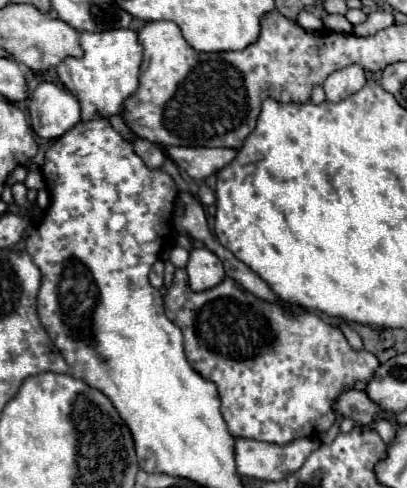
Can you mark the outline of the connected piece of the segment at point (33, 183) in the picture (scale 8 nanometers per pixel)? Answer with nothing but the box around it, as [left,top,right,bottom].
[24,170,45,190]

